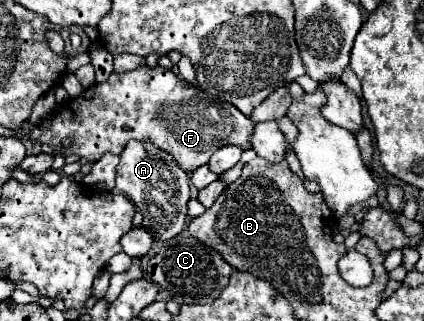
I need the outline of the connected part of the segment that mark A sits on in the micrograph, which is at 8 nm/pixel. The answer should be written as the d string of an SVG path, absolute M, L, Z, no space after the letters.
M128 142L116 168L116 190L144 214L142 224L156 240L168 240L182 232L188 216L186 202L190 200L190 180L180 164L162 148L156 148L152 142Z

